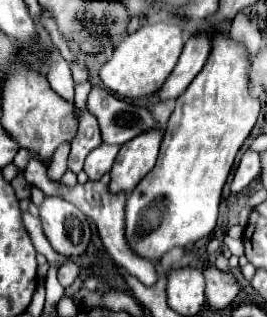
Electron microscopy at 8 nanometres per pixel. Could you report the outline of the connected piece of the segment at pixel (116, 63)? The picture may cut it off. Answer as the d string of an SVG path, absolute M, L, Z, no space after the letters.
M149 21L149 23L141 25L137 31L127 33L119 41L111 59L101 67L99 77L109 91L113 91L121 97L129 97L129 99L149 97L169 77L171 69L175 67L175 63L181 55L183 43L185 43L185 39L183 39L183 31L179 29L179 25L173 25L167 21L157 21L157 23Z

